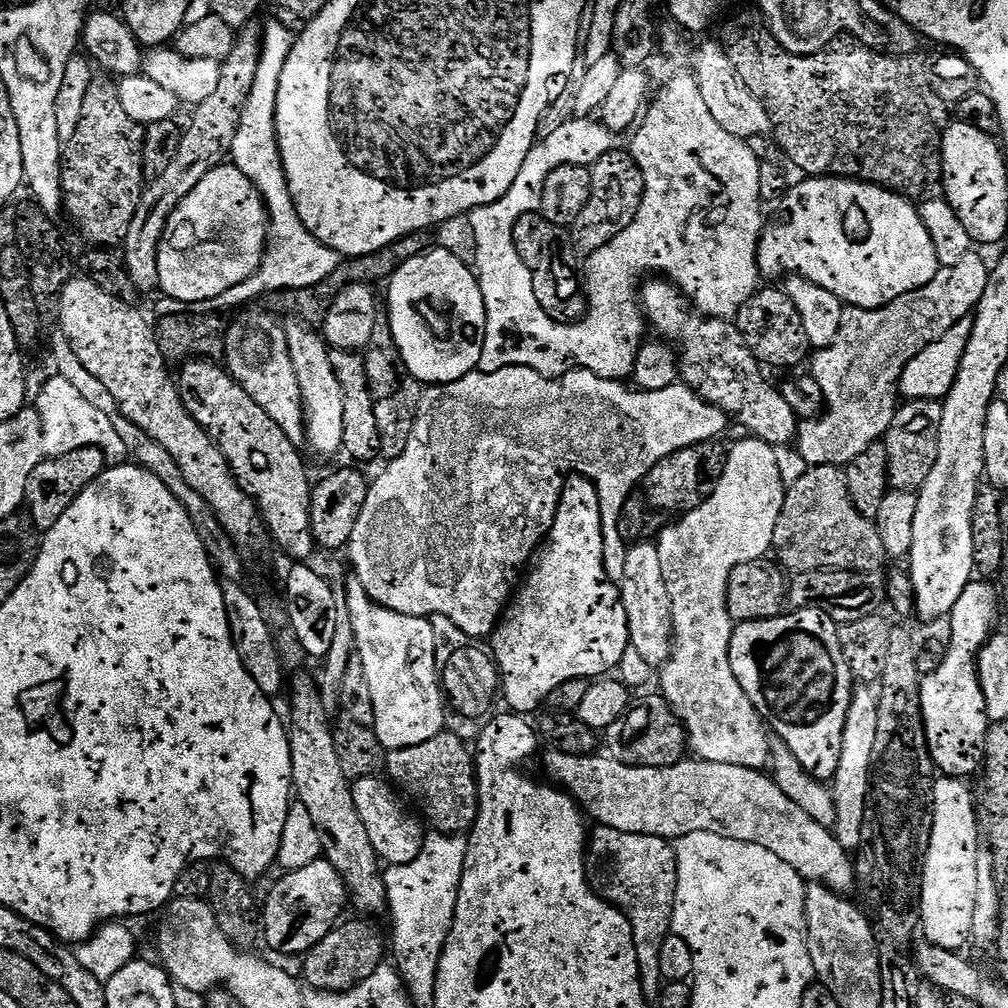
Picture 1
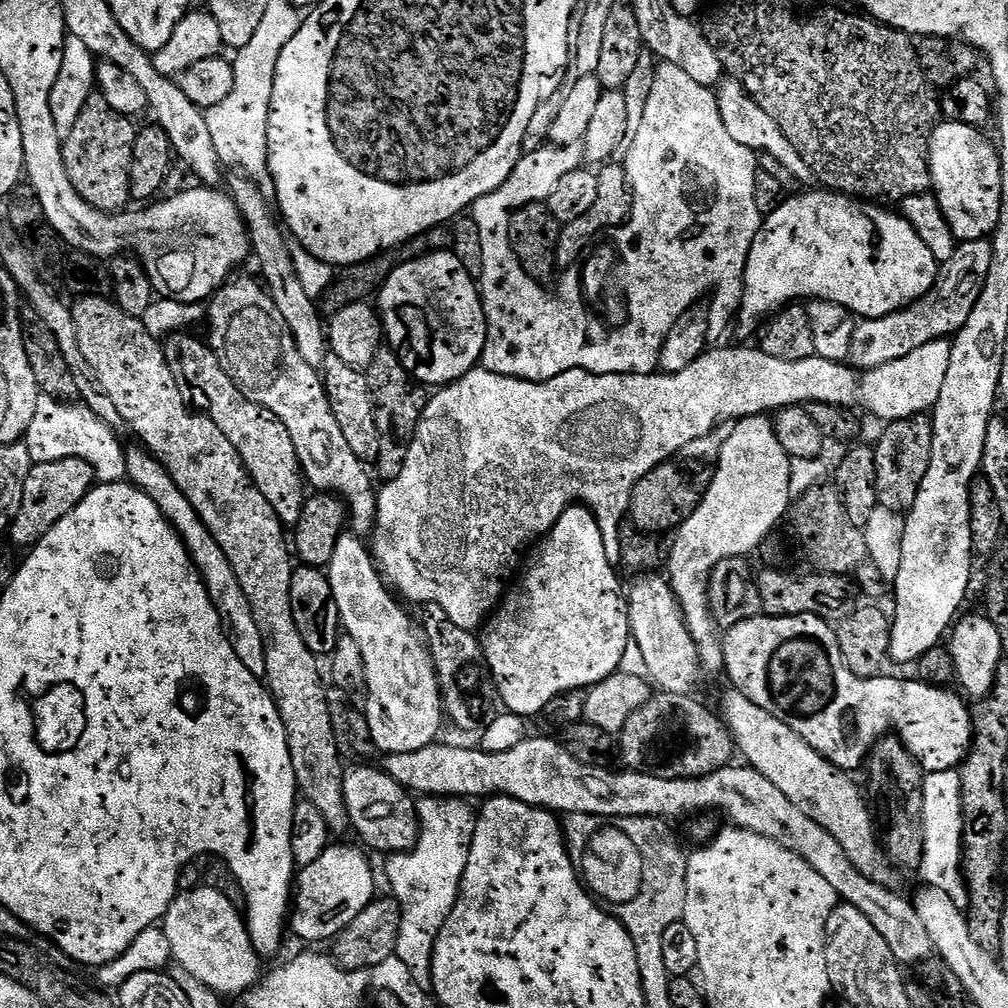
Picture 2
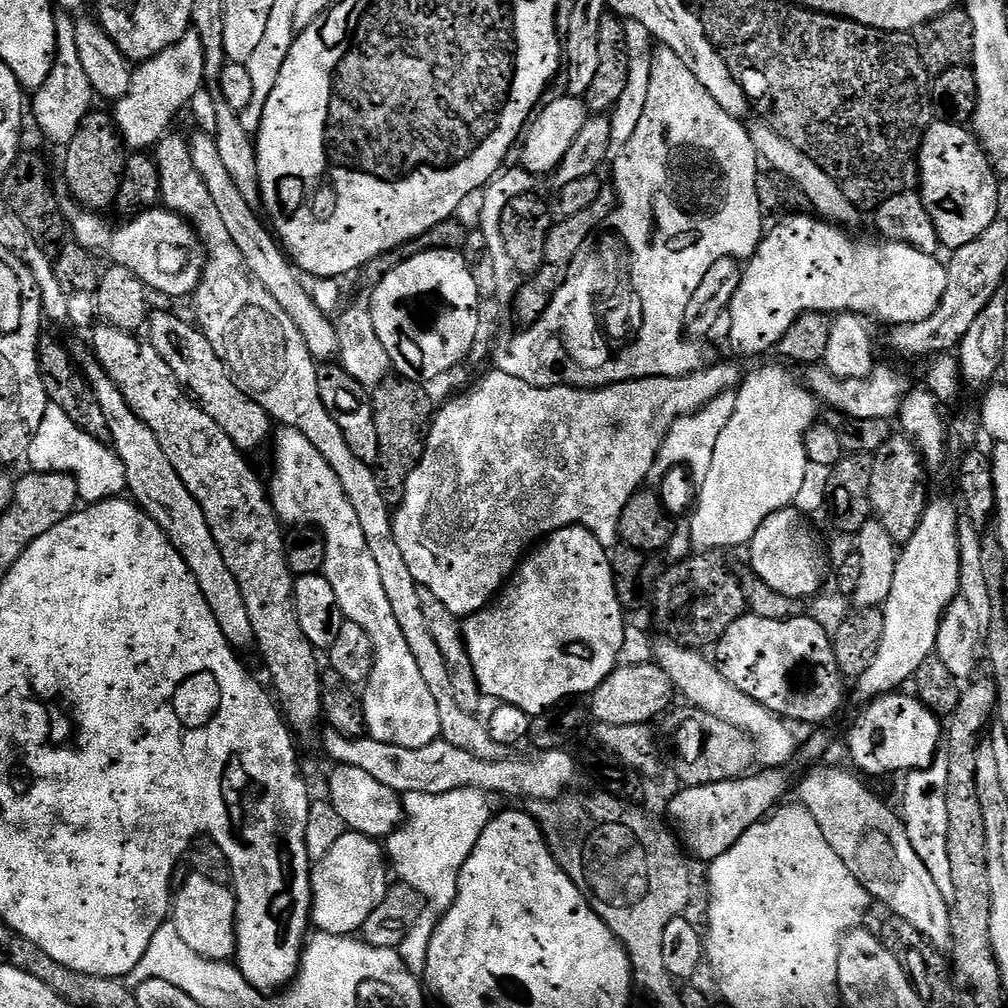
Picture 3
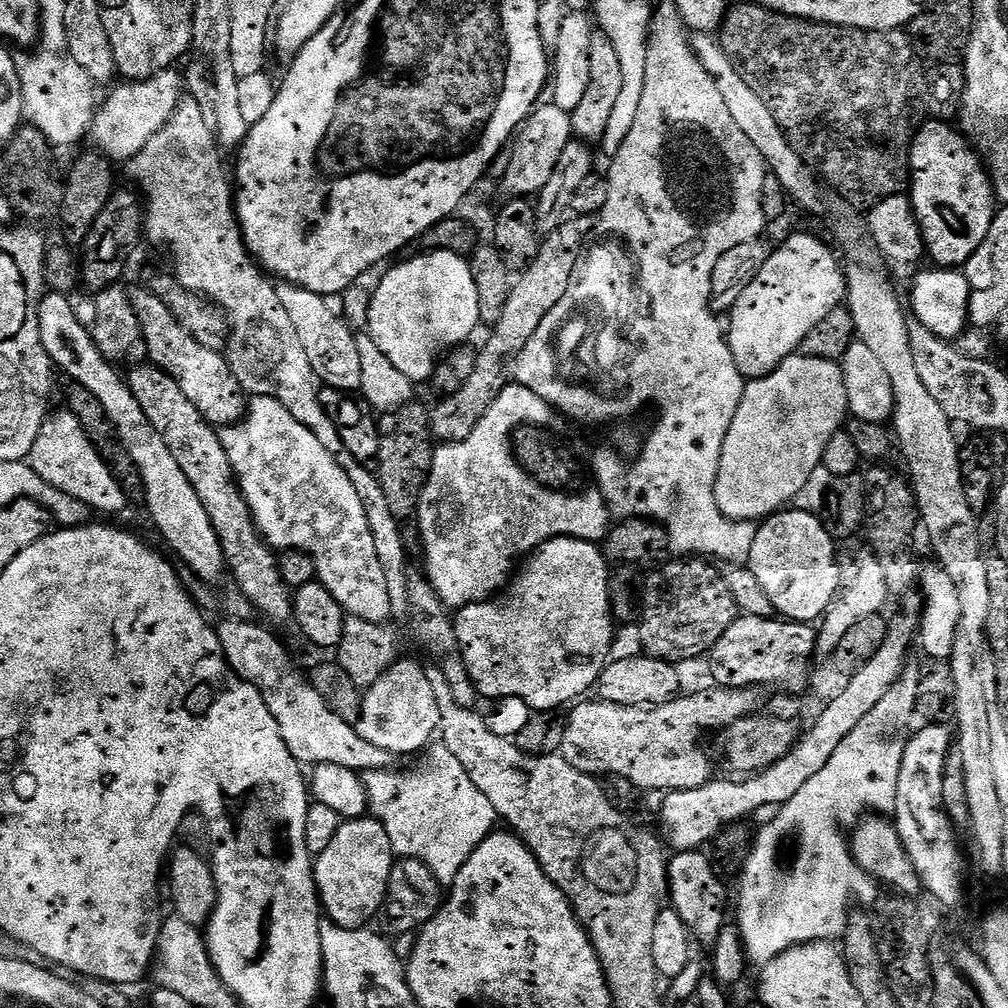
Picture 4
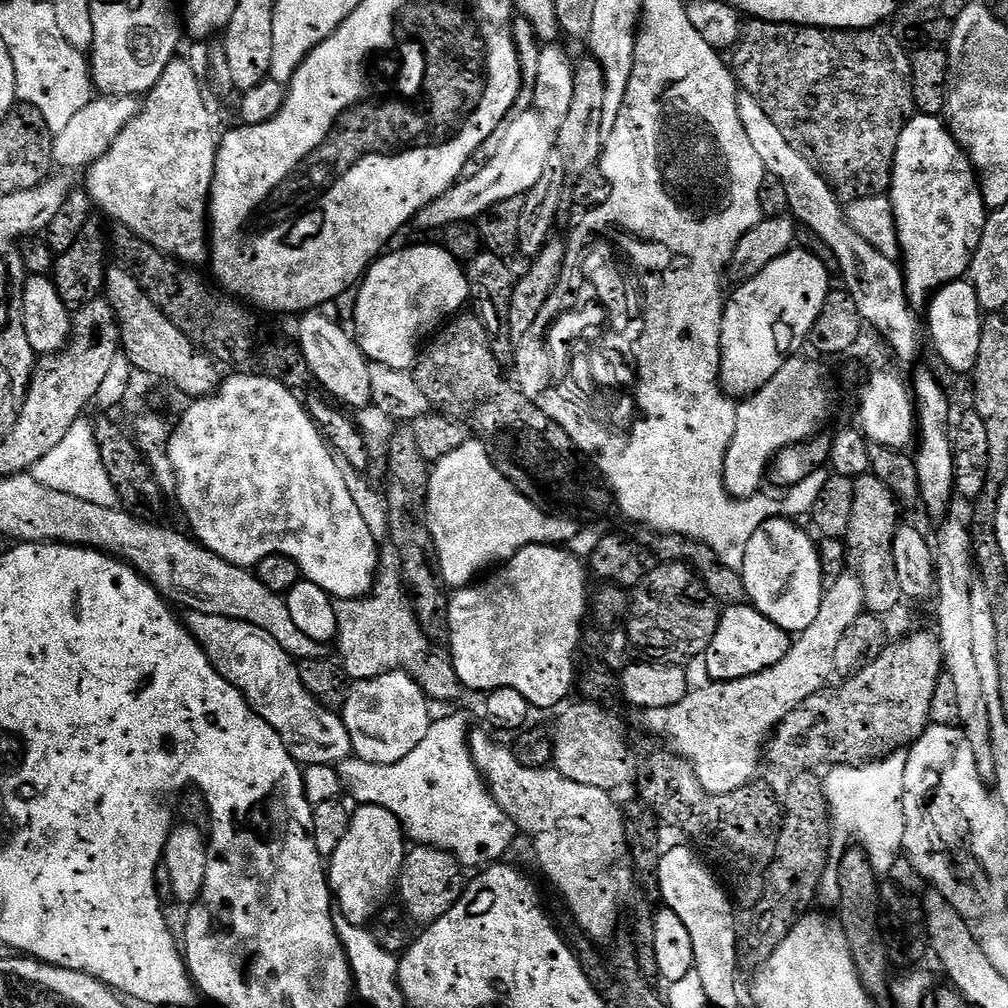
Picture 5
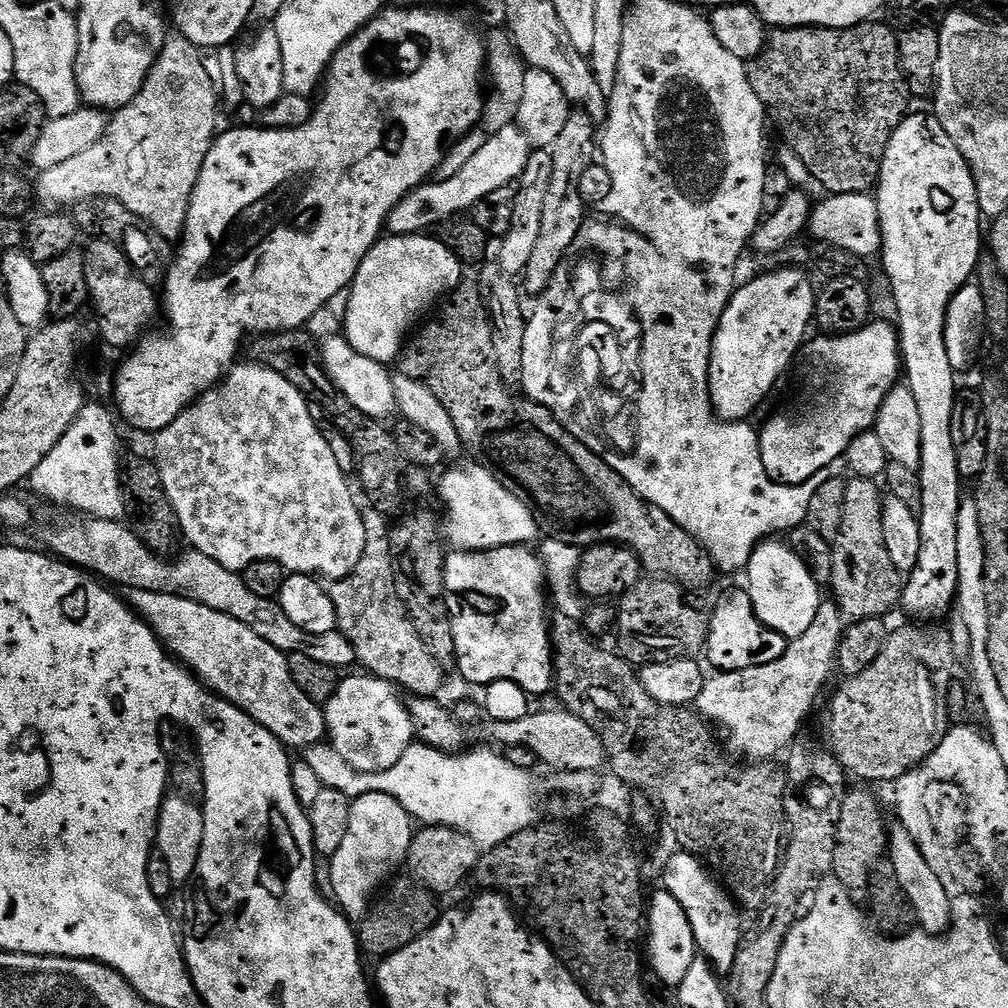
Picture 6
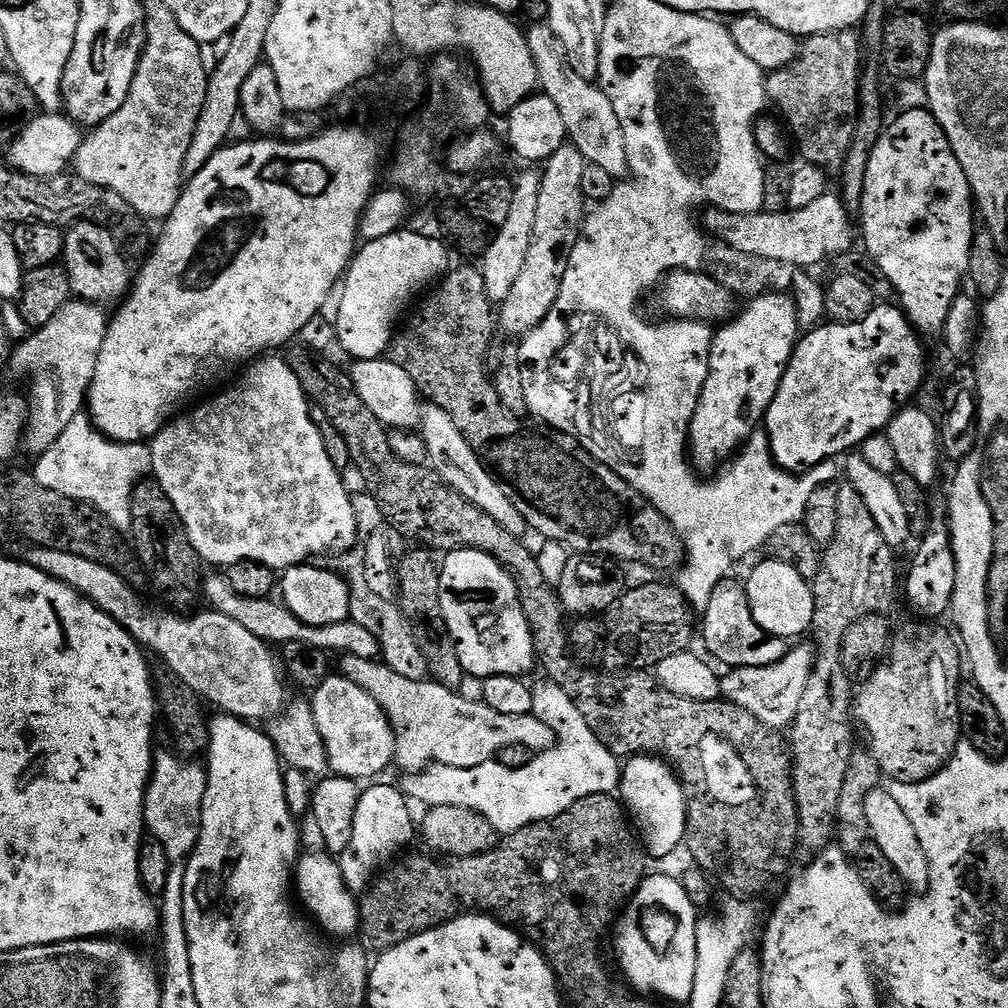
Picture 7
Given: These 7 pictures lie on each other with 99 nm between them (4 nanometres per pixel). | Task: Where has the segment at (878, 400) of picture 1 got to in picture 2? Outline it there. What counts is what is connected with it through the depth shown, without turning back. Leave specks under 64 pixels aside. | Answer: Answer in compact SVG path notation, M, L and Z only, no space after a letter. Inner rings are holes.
M991 239L965 240L957 243L955 254L939 269L936 284L925 296L888 316L873 320L864 318L857 323L851 363L860 370L877 368L886 362L906 358L906 354L918 350L918 346L955 337L966 318L970 318L978 302L978 294L986 282L986 274L990 274L991 257Z

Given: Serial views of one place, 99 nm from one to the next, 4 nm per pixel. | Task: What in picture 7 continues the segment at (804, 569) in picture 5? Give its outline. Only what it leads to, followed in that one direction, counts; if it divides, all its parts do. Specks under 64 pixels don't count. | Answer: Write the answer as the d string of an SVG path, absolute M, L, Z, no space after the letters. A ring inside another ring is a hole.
M771 562L760 564L752 576L752 585L746 591L752 602L754 622L762 626L769 636L779 636L781 640L795 641L804 631L812 628L814 618L813 585L804 580L795 564Z

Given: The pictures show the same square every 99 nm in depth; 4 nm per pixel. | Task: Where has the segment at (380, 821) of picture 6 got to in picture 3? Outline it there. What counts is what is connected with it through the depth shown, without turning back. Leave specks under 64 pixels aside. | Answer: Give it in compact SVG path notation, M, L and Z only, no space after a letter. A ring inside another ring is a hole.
M345 831L338 842L330 849L326 858L315 861L312 869L312 919L311 927L318 932L326 934L338 934L350 936L359 933L363 929L366 918L378 910L382 898L386 898L390 887L390 864L386 859L385 849L379 839L358 834L357 832Z

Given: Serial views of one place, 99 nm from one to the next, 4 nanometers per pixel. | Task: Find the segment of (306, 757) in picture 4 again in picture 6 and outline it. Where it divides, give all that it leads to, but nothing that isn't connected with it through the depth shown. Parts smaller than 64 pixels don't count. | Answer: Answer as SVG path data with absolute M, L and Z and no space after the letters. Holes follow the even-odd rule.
M131 589L126 596L127 603L137 616L141 616L154 631L161 644L179 660L201 684L210 692L215 692L224 700L241 708L246 715L254 718L270 734L274 734L289 750L307 750L325 739L328 724L324 721L324 709L315 704L294 682L290 674L288 656L278 651L266 638L258 638L250 626L238 622L238 618L230 618L230 614L222 614L218 610L210 610L210 606L202 606L202 602L190 602L190 598L182 598L174 594L162 594L150 590Z

